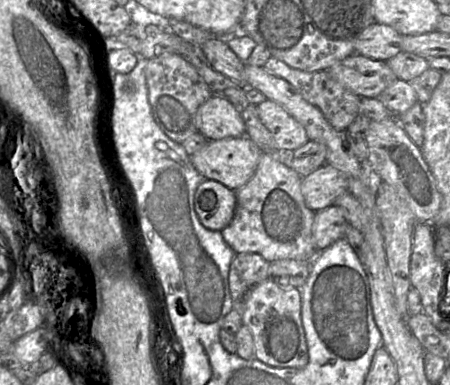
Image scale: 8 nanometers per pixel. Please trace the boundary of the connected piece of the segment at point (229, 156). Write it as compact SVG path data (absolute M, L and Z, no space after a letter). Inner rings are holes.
M242 135L220 140L207 140L201 149L190 155L190 160L204 179L218 181L229 189L237 191L253 177L261 153L259 147L249 137Z

